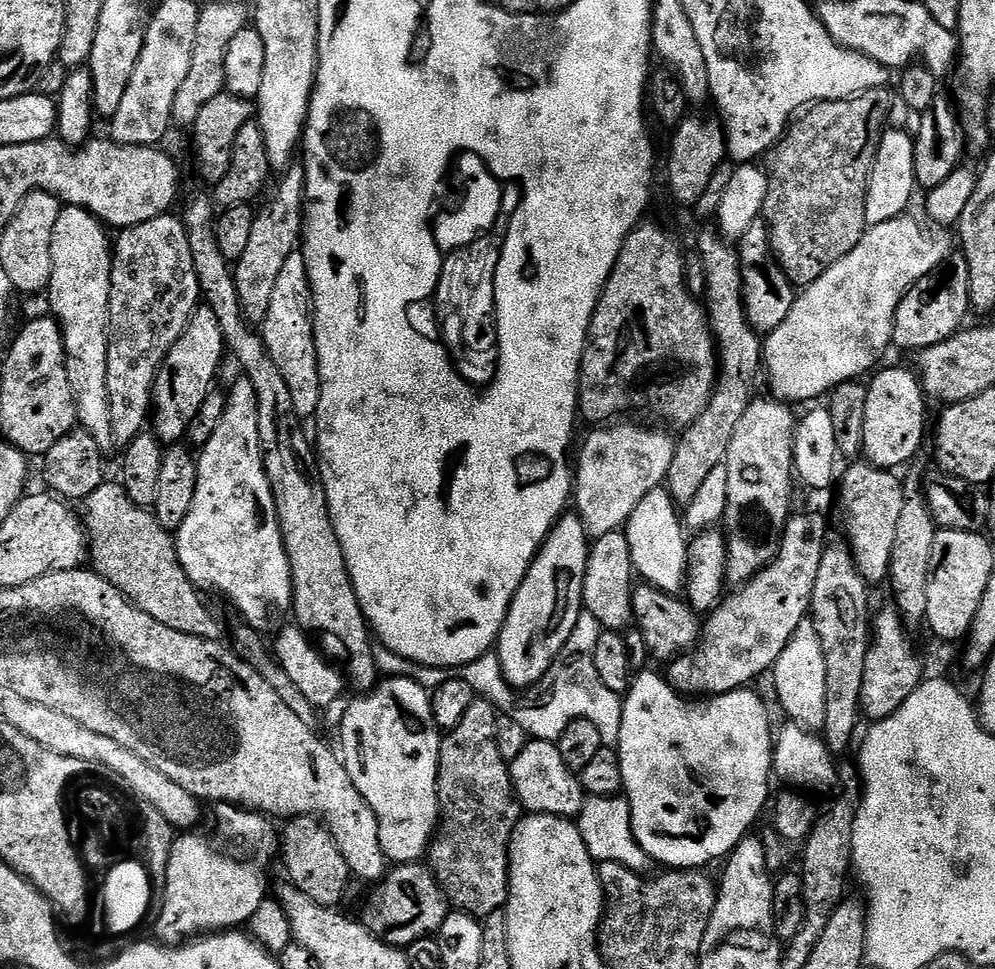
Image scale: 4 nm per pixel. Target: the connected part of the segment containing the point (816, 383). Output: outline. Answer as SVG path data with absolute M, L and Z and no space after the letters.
M905 214L894 218L890 222L871 225L871 227L865 231L864 237L858 242L858 246L854 246L854 250L850 250L850 254L846 254L838 262L834 262L834 266L830 266L830 270L826 270L826 274L822 274L822 278L818 278L814 283L807 285L807 287L797 295L794 306L790 310L790 314L786 314L786 322L782 322L782 326L778 326L773 332L767 333L766 339L762 344L762 364L766 369L766 376L768 372L768 384L772 387L771 395L775 397L775 399L781 402L793 402L792 400L812 400L808 402L819 401L816 400L819 396L827 397L832 389L837 388L840 384L845 384L848 380L863 377L863 372L869 371L868 373L871 373L873 369L881 363L879 360L883 358L884 351L886 351L887 348L891 349L893 347L892 335L894 334L894 318L896 317L896 311L902 302L902 298L919 280L926 278L926 274L933 272L938 265L943 264L954 252L954 248L952 248L954 236L953 233L952 236L948 233L951 231L949 231L947 227L929 226L927 223L924 224L919 224L919 222L912 217L912 214Z

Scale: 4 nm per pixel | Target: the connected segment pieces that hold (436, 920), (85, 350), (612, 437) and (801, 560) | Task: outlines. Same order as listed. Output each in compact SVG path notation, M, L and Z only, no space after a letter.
M427 863L395 865L384 879L375 885L364 904L362 922L383 944L407 949L408 945L435 937L442 922L446 922L450 905L442 886L436 881Z
M61 207L54 234L50 234L52 273L46 289L51 315L60 324L64 349L68 355L70 382L76 389L76 418L79 427L89 432L101 450L113 447L110 426L110 394L106 390L106 350L108 349L108 315L110 314L110 274L112 273L113 241L109 229L84 208Z
M616 422L611 426L600 426L584 440L580 448L580 461L577 459L574 464L574 508L584 523L589 537L608 536L625 527L634 514L634 506L650 494L650 490L661 487L668 479L670 462L674 462L674 450L676 440L668 437L667 431L656 428L643 428L640 424L624 424L628 422Z
M793 515L789 519L787 526L784 528L784 537L780 540L780 549L776 555L776 559L772 561L768 567L764 568L757 576L753 576L751 580L739 585L735 589L736 593L725 595L720 603L712 609L710 615L703 621L700 639L696 641L695 648L690 652L685 652L683 656L677 656L675 660L667 665L666 679L677 692L688 698L711 698L713 696L721 696L723 692L737 692L739 688L751 685L751 680L756 680L760 675L767 673L778 662L778 658L782 654L782 650L786 650L786 646L790 642L790 638L794 634L794 630L798 630L798 626L809 615L812 607L812 595L814 594L814 582L818 578L818 566L822 566L822 554L826 547L828 536L828 524L820 516L799 516Z

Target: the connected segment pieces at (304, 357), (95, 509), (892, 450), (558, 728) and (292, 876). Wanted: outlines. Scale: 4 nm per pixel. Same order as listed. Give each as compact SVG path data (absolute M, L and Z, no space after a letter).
M297 250L290 254L290 258L286 258L282 271L278 273L278 283L270 298L270 310L266 310L262 325L262 335L270 358L274 358L274 366L278 366L286 386L290 386L294 410L302 418L315 417L318 402L322 398L313 323L312 287L308 281L308 267L303 251Z
M105 482L82 501L82 523L88 534L90 545L90 564L96 573L106 582L110 582L125 598L141 608L154 622L162 622L162 626L170 626L170 630L178 630L182 634L190 634L194 638L219 641L220 624L212 617L210 609L204 605L205 597L196 585L190 582L186 570L182 570L182 562L178 562L176 542L173 533L167 532L158 522L155 511L138 506L126 494L123 483Z
M911 367L883 368L871 377L872 384L868 388L863 455L867 463L875 464L877 468L900 470L907 460L915 458L916 451L924 444L926 397L917 373Z
M581 611L578 626L574 626L574 634L570 634L566 646L560 652L560 657L552 663L548 673L540 680L538 691L525 691L521 695L524 697L513 708L514 689L505 680L500 658L495 654L478 658L465 667L426 667L420 663L412 663L389 651L384 645L378 644L374 646L375 665L378 666L383 677L406 677L418 682L429 692L435 691L443 683L466 682L470 686L470 690L476 692L477 697L496 705L501 713L510 713L512 720L518 722L518 726L522 726L522 730L526 730L529 737L538 740L559 741L560 735L564 733L566 726L570 726L570 722L589 720L594 722L594 726L598 726L598 734L602 734L604 747L615 749L620 743L624 702L617 692L606 690L606 686L602 686L602 678L598 678L598 669L594 666L594 650L598 647L601 631L598 618L594 618L594 614Z
M298 816L287 821L282 828L282 848L284 844L284 868L288 871L287 879L306 898L314 898L318 906L336 908L348 892L350 873L342 850L334 842L331 832L314 816Z

